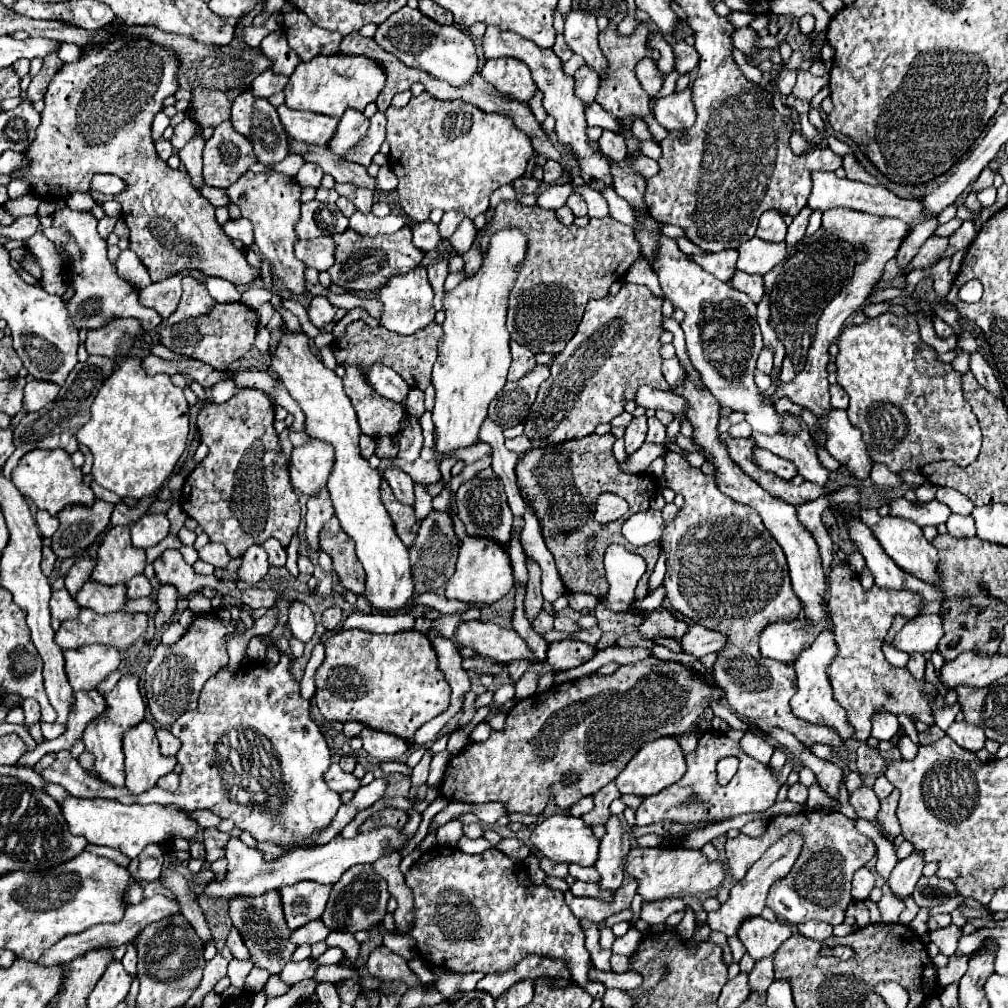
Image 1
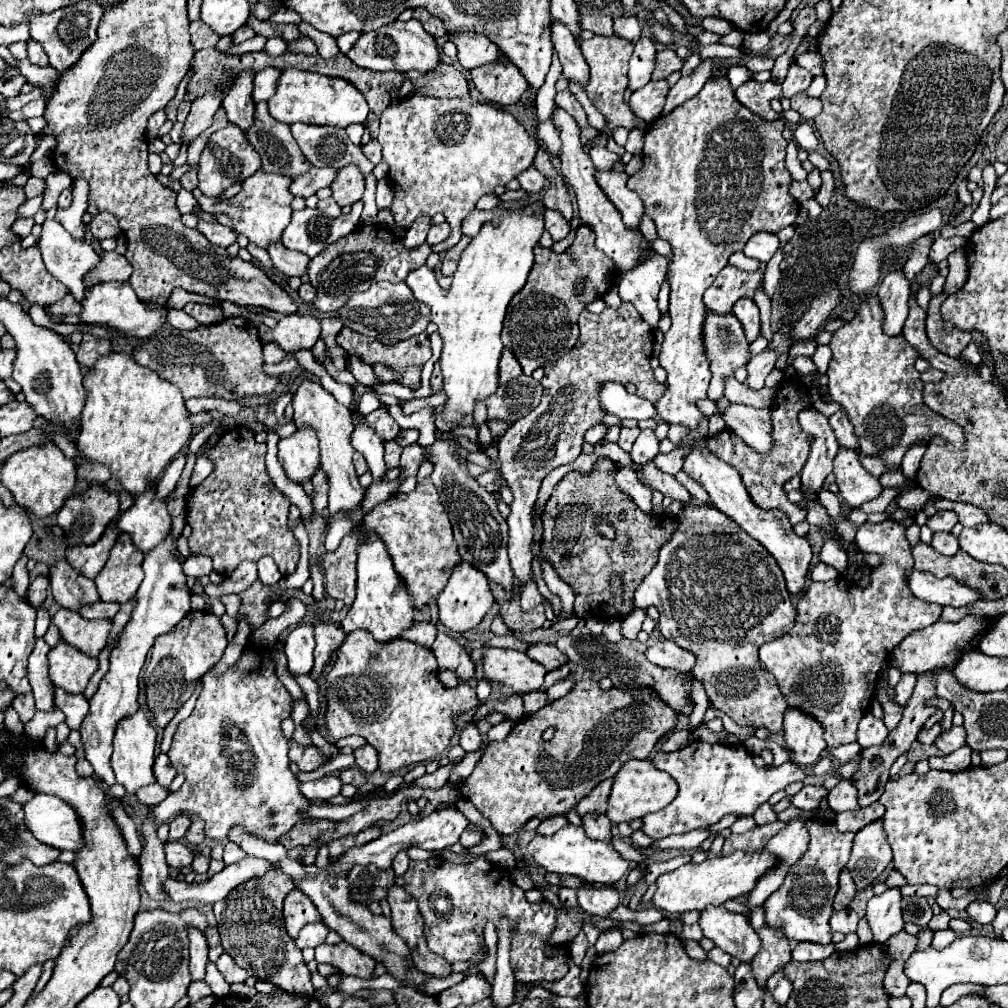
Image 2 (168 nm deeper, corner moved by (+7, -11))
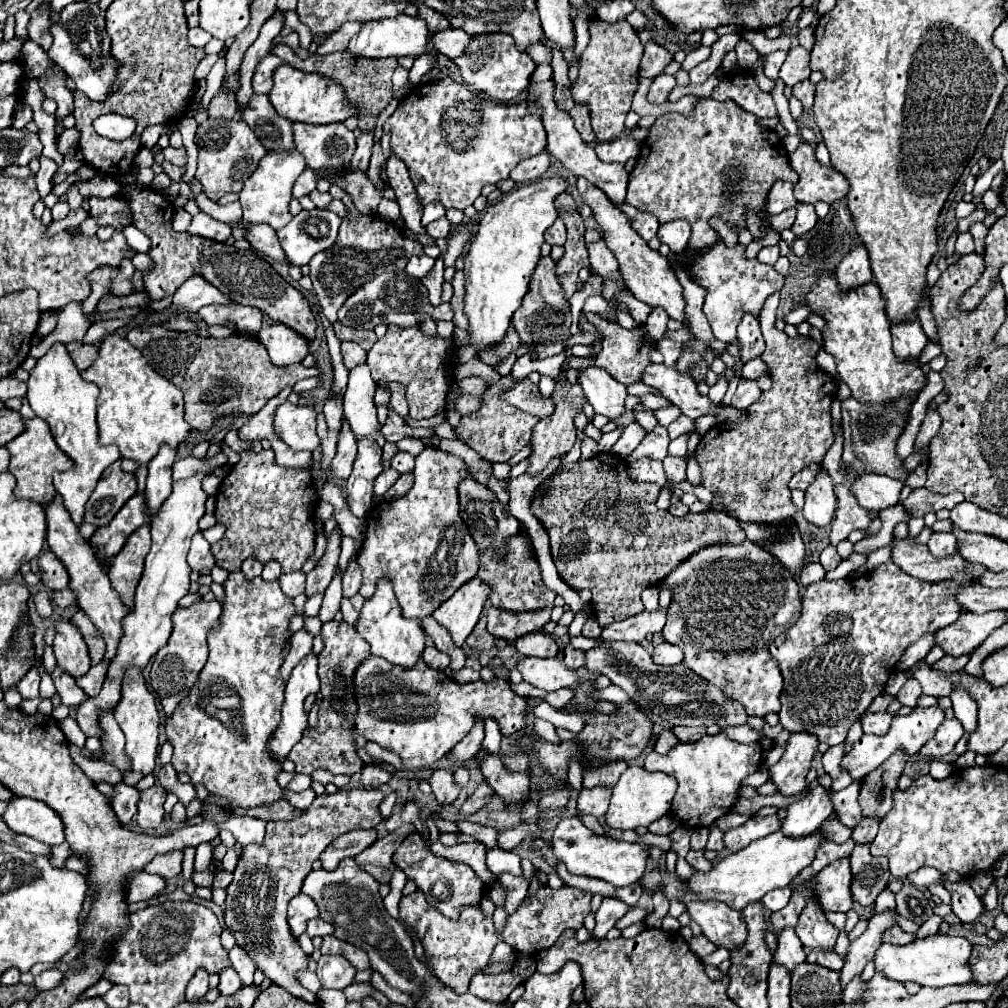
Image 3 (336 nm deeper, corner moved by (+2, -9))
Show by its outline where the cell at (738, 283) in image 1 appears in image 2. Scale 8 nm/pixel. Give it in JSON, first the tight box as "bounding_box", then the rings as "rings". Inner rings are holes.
{"bounding_box":[734,300,760,344],"rings":[[[738,300],[734,304],[734,316],[740,320],[748,344],[752,344],[760,336],[760,314],[754,300]]]}

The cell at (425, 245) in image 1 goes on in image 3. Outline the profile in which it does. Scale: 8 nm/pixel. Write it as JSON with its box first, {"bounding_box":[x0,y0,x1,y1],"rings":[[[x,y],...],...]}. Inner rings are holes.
{"bounding_box":[421,202,445,228],"rings":[[[431,202],[431,204],[427,204],[427,206],[423,208],[423,220],[421,220],[423,228],[425,228],[427,224],[431,224],[433,220],[441,218],[441,216],[445,216],[445,208],[441,206],[441,202]]]}

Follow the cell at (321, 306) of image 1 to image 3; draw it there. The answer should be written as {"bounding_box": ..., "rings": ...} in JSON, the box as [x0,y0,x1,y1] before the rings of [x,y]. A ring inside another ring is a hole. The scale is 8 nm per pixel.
{"bounding_box":[257,322,309,366],"rings":[[[281,322],[261,328],[257,338],[265,344],[271,362],[277,366],[289,366],[301,362],[309,354],[309,340],[301,338],[301,334],[289,330],[289,326]]]}

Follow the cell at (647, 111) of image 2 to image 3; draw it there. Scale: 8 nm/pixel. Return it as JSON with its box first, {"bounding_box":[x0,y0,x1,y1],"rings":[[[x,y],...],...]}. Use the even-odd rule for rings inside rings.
{"bounding_box":[647,74,675,104],"rings":[[[661,74],[653,80],[651,88],[649,88],[649,94],[647,94],[647,100],[649,102],[655,102],[655,104],[661,104],[669,98],[671,90],[675,88],[675,78],[673,76],[667,76],[667,74]]]}

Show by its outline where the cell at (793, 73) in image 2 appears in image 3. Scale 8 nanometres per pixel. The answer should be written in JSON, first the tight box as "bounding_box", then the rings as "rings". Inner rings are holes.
{"bounding_box":[781,46,811,86],"rings":[[[801,46],[797,48],[791,48],[789,54],[787,54],[787,60],[783,62],[781,66],[781,80],[787,84],[787,86],[795,86],[803,80],[807,80],[811,74],[811,68],[809,68],[809,52]]]}

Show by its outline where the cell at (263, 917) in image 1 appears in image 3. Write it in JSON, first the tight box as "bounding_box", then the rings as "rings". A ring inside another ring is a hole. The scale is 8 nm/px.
{"bounding_box":[225,788,385,1002],"rings":[[[343,788],[337,790],[335,794],[321,794],[315,798],[315,802],[303,812],[301,818],[291,820],[291,822],[267,822],[267,834],[265,834],[265,844],[249,844],[243,848],[243,856],[233,872],[233,882],[227,888],[227,898],[225,898],[225,926],[233,930],[237,944],[251,956],[255,962],[257,970],[261,970],[273,984],[283,986],[287,992],[293,996],[307,1000],[307,1002],[317,1002],[317,996],[309,992],[307,988],[301,986],[297,974],[301,970],[309,968],[309,954],[305,954],[297,942],[297,938],[291,934],[289,924],[287,924],[287,902],[301,892],[301,884],[305,876],[311,872],[311,864],[319,858],[319,854],[333,842],[337,836],[357,830],[357,828],[375,828],[381,824],[385,818],[379,810],[385,794],[379,788]]]}

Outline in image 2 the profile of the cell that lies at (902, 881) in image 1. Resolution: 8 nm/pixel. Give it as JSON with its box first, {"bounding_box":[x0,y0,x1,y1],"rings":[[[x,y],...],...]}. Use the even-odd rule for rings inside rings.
{"bounding_box":[866,888,904,944],"rings":[[[888,888],[884,894],[874,896],[866,908],[866,920],[872,930],[874,942],[884,944],[892,934],[904,928],[902,908],[900,908],[900,890]]]}

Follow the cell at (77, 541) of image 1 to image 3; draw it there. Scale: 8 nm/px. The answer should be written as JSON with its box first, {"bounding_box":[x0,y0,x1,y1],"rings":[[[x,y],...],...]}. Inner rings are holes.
{"bounding_box":[83,460,137,528],"rings":[[[119,460],[113,462],[99,478],[93,494],[85,504],[83,522],[97,528],[111,522],[111,518],[121,510],[121,506],[135,494],[137,482],[133,474],[121,470]]]}

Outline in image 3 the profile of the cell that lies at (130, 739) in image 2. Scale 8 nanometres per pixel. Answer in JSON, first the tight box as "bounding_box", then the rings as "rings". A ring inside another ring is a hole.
{"bounding_box":[113,670,159,776],"rings":[[[127,670],[125,680],[123,680],[123,690],[121,690],[121,700],[113,714],[127,738],[125,754],[129,756],[133,770],[141,772],[143,776],[151,774],[155,768],[155,758],[157,758],[157,748],[159,748],[159,714],[157,714],[155,698],[149,694],[145,686],[141,670]]]}

